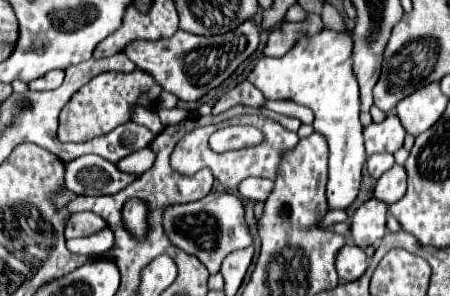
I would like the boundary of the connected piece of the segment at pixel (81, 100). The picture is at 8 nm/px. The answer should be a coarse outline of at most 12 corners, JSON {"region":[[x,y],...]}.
{"region":[[142,69],[102,73],[62,109],[58,139],[88,141],[154,109]]}

